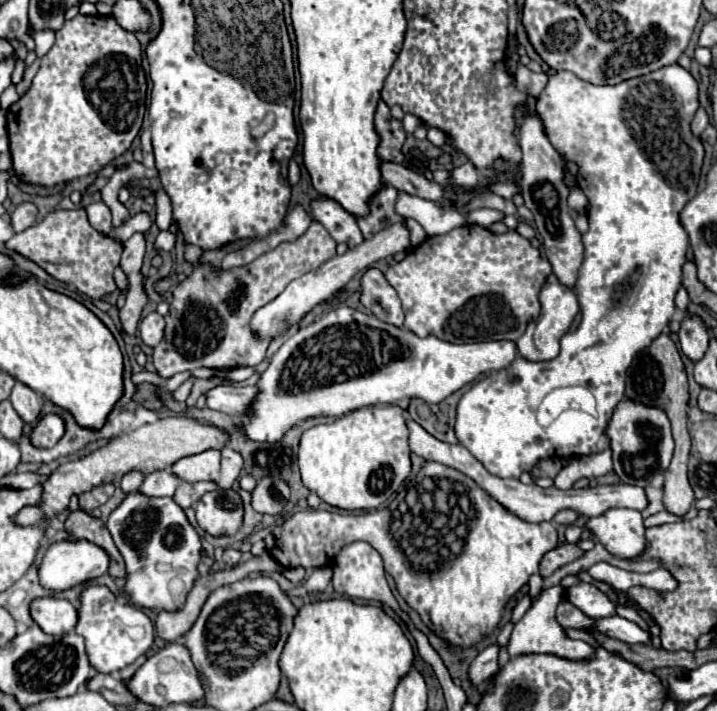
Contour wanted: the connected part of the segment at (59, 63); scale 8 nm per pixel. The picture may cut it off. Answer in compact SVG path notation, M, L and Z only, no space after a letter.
M76 15L74 19L66 21L62 25L62 29L56 31L56 43L54 47L42 57L40 69L32 81L32 87L28 89L28 93L24 97L20 97L10 109L8 109L8 135L10 135L10 151L12 151L12 161L14 161L14 171L18 175L20 181L24 183L32 183L32 185L42 185L42 187L52 187L52 185L60 185L66 181L72 181L76 177L82 175L90 175L90 173L98 173L100 169L104 169L110 161L118 159L120 155L124 155L134 137L138 135L140 127L142 127L142 119L146 115L146 75L142 69L142 47L136 39L134 33L126 33L110 15L94 15L94 17L86 17L86 15Z

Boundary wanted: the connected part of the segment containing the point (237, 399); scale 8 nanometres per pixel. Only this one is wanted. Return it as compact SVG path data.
M216 385L206 393L206 405L214 411L228 413L230 417L242 417L254 399L252 387L232 387L232 385Z

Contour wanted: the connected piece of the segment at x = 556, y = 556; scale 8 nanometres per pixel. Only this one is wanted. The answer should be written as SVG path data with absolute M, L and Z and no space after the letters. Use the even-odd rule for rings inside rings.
M564 541L564 543L560 543L558 547L550 549L550 551L542 557L542 561L540 561L540 575L542 575L542 577L550 577L556 569L560 569L562 565L566 565L566 563L570 563L570 561L582 557L582 555L584 555L584 551L582 551L578 545Z

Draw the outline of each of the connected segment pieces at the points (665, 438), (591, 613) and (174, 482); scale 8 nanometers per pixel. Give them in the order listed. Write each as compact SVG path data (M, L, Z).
M624 397L616 405L612 419L606 425L606 437L612 449L614 473L622 483L646 487L652 483L654 475L660 475L668 469L674 451L674 441L670 433L670 421L660 407L650 407Z
M580 583L576 587L570 587L566 589L566 595L588 617L606 617L606 615L616 613L612 601L590 583Z
M162 469L162 471L154 471L154 473L146 475L140 491L150 497L172 497L176 493L176 489L178 489L178 477L166 469Z

